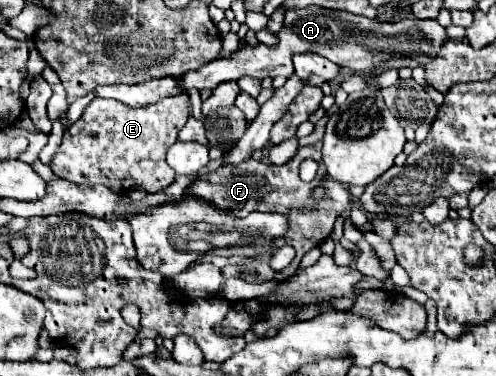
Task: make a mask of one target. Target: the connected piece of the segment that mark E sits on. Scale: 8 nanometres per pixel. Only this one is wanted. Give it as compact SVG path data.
M186 93L160 99L140 109L132 109L116 99L96 97L84 109L82 117L64 131L50 167L58 177L72 183L106 185L116 193L126 193L132 187L144 187L148 193L162 191L176 177L166 163L166 151L178 139L178 131L186 125L188 117L190 99Z

